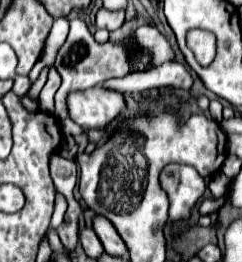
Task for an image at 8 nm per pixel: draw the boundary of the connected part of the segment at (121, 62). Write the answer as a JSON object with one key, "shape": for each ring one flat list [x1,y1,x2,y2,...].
{"shape":[[72,19,70,21,68,39,58,49,56,63,54,63,54,67,58,69,58,73,62,77,62,87,58,89,58,93,54,97,54,115,60,121,64,121,68,117,68,103,66,103,66,99,68,99,68,95,72,91,100,85,102,81,110,79,110,77,124,77,124,75,128,75,132,71,130,69,130,55,132,55,132,49,128,49,126,41,98,43,92,37,92,33,88,31,88,27,86,27,86,23,82,19]]}

